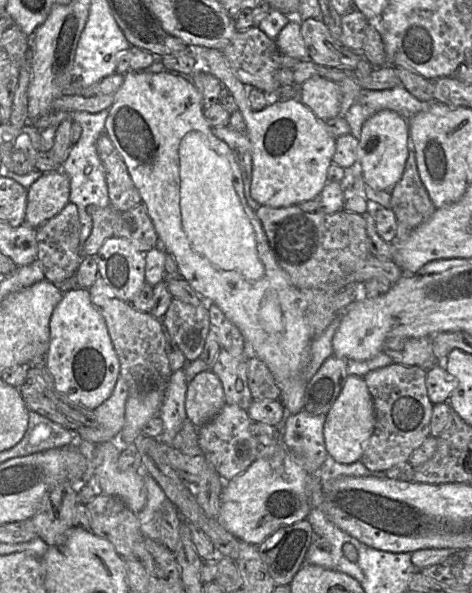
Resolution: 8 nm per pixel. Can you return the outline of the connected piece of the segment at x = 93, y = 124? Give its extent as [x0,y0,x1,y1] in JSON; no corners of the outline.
[27,109,111,251]

